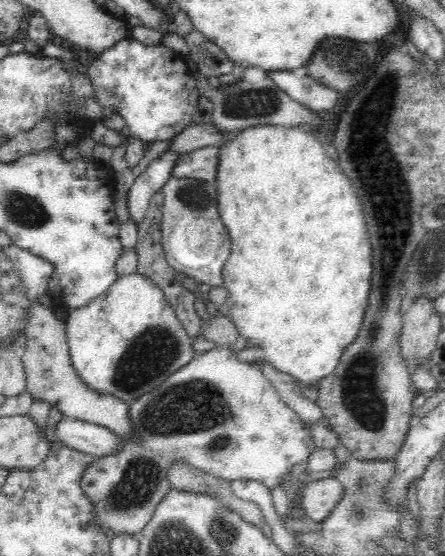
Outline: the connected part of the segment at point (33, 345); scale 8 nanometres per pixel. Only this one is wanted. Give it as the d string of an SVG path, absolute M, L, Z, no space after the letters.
M32 301L27 309L27 326L24 331L26 345L21 349L21 360L25 367L26 387L32 403L45 402L51 408L56 408L66 418L80 419L85 422L104 426L117 435L133 437L133 427L128 418L128 402L108 394L98 392L86 387L82 379L76 375L70 362L70 352L65 334L65 322L55 314L53 308L40 305Z

